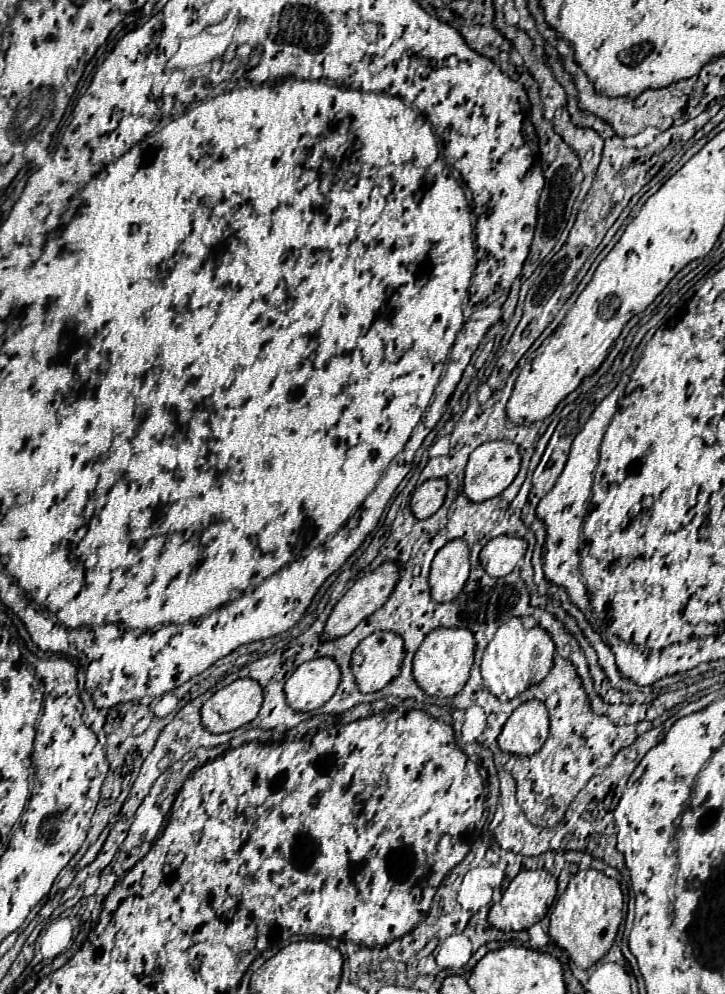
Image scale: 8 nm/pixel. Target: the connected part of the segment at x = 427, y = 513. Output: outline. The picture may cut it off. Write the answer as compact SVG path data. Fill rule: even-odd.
M440 478L434 480L426 480L420 488L416 488L416 492L412 494L410 500L410 512L414 518L424 520L430 518L444 502L446 498L446 482Z

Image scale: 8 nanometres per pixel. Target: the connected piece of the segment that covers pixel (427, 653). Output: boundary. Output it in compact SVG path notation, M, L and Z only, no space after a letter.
M436 628L426 634L420 648L414 652L412 676L418 686L434 698L450 698L466 684L474 656L474 636L468 628Z

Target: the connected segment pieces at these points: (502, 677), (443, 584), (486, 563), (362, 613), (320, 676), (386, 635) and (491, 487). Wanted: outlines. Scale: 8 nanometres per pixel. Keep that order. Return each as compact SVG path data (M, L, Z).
M510 618L496 630L494 638L484 650L482 664L480 664L484 686L496 698L510 700L520 692L524 692L526 688L530 688L532 684L540 682L550 672L554 662L554 652L556 652L556 646L542 628L526 630L520 618Z
M462 538L446 542L436 552L428 578L430 594L436 602L450 602L462 592L470 572L468 556L468 544Z
M514 536L492 538L480 552L480 566L492 578L510 574L526 552L526 540Z
M384 562L382 566L378 566L374 572L370 574L364 574L362 578L358 578L352 588L336 602L336 606L332 608L328 620L326 620L326 626L324 626L324 632L322 632L322 642L326 640L334 640L334 638L340 638L340 636L346 636L348 632L352 632L366 616L370 616L374 610L378 610L390 596L390 592L396 588L398 584L398 576L400 576L400 568L396 562Z
M330 658L300 664L284 684L286 702L296 712L310 712L332 698L340 682L340 670Z
M374 632L366 636L352 652L350 670L360 692L378 692L400 672L404 656L402 638L394 632Z
M486 442L482 446L478 446L466 464L466 476L464 476L464 488L462 494L470 500L470 502L484 502L490 500L498 494L502 494L512 480L516 478L520 470L520 454L518 454L518 446L512 442Z

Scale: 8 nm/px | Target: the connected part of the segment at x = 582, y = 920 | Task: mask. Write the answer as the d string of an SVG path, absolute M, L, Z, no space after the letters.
M580 870L568 882L564 894L556 900L556 906L550 914L550 938L564 950L578 968L594 966L612 946L620 920L622 920L622 890L614 878L608 878L600 870Z

